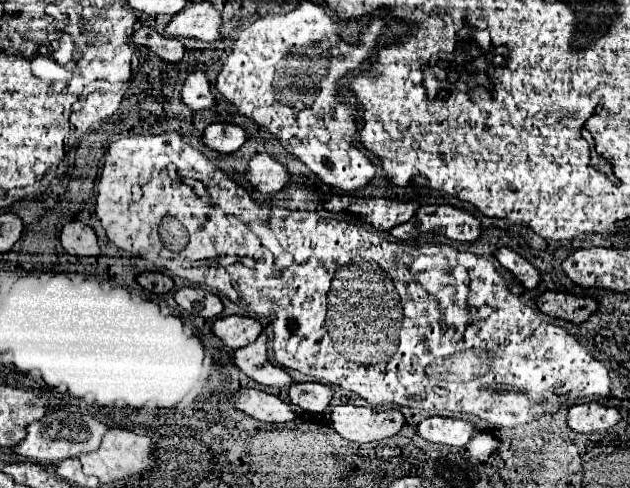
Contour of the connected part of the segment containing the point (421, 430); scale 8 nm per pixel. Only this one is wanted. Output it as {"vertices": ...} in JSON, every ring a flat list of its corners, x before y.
{"vertices":[[432,416,416,424,416,434,426,442,460,448,460,446,466,446,470,436,474,434,474,426,464,420]]}

